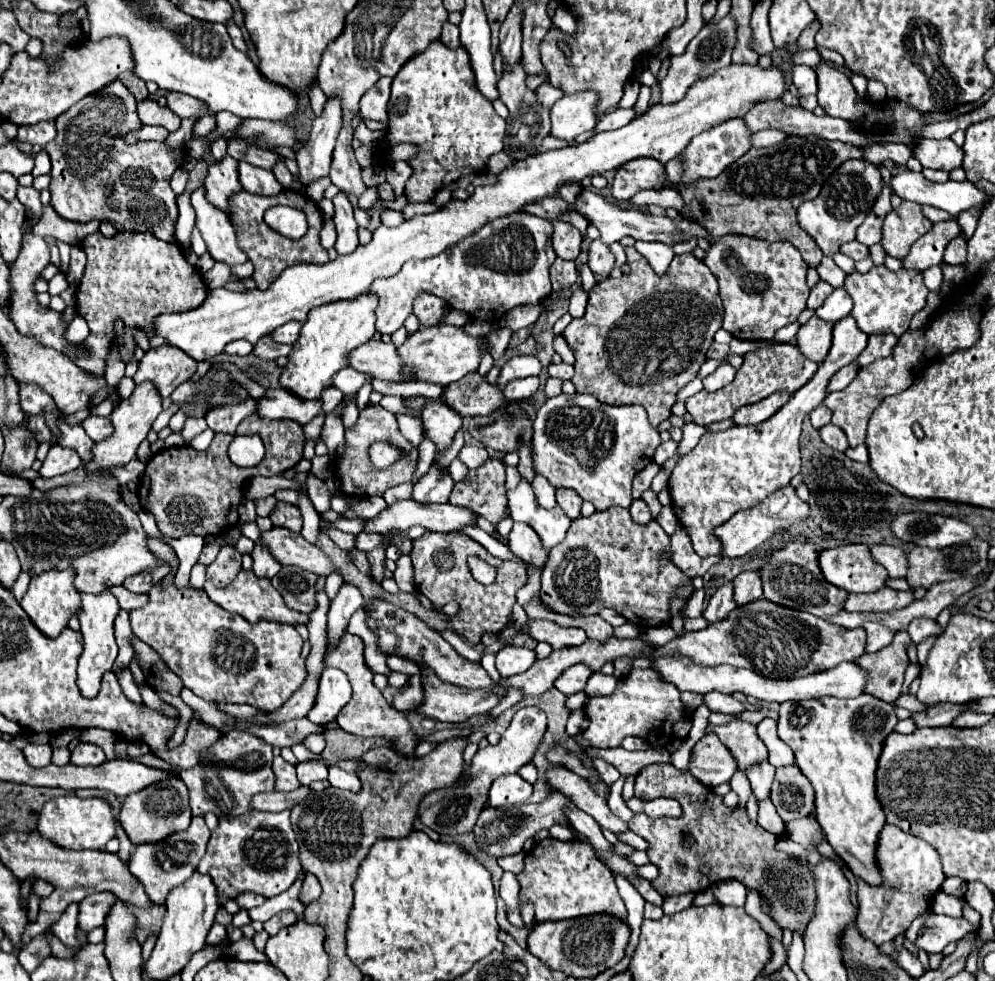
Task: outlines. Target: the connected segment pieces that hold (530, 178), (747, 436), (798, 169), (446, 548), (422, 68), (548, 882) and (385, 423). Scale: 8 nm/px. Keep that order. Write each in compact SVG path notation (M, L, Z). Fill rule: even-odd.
M727 66L717 70L715 74L711 74L705 80L699 80L697 84L693 84L693 88L689 88L689 92L685 94L683 100L675 102L675 104L657 104L653 106L649 112L645 112L643 116L635 118L633 122L629 122L627 126L613 130L613 132L601 132L593 138L589 138L583 144L575 144L575 146L567 146L561 150L551 150L551 152L543 152L537 156L527 156L525 160L519 160L517 164L505 168L499 176L497 176L497 184L495 186L483 186L477 188L473 196L469 196L465 202L461 200L451 200L443 210L427 214L427 216L413 216L411 220L405 220L401 226L397 228L387 228L387 226L379 226L377 232L373 234L373 240L367 246L359 246L353 254L349 256L337 256L333 262L327 264L297 264L287 268L271 286L269 290L261 292L261 290L247 290L245 294L241 292L231 292L227 288L217 288L217 290L209 290L207 300L189 312L177 312L177 314L161 314L155 320L155 328L159 336L165 336L169 340L171 346L181 348L185 354L189 354L193 360L201 362L201 360L211 360L215 356L219 356L223 352L223 348L233 342L233 340L249 340L251 344L255 344L263 334L273 332L275 328L283 326L285 322L305 322L307 314L323 304L331 304L331 302L339 302L339 300L353 300L359 294L365 294L369 290L369 286L377 280L377 278L389 278L393 276L407 260L423 260L423 258L431 258L437 256L439 252L443 252L447 246L455 244L457 240L473 234L475 230L479 230L483 224L487 224L493 218L511 214L521 210L521 204L533 202L537 198L547 198L551 194L557 194L557 188L565 182L581 182L585 176L591 174L603 174L607 170L615 170L617 166L635 160L639 156L651 156L657 162L661 162L663 166L673 160L675 156L679 156L689 140L697 134L701 134L703 130L709 130L725 120L737 118L737 116L745 116L745 112L749 110L749 106L753 106L757 100L773 100L779 98L785 92L785 80L783 74L777 68L759 68L755 66Z
M853 316L835 322L833 346L825 362L819 364L815 376L793 394L789 404L757 426L733 426L725 432L707 432L699 444L677 462L669 480L673 510L687 528L693 548L701 558L717 554L717 540L709 540L709 532L717 528L717 524L729 520L729 516L739 510L757 506L763 498L787 486L789 480L799 474L799 434L803 418L823 402L831 376L853 362L865 346L867 334L859 330Z
M815 134L787 136L783 144L751 148L721 176L701 180L701 184L693 184L693 188L681 188L679 184L677 188L685 200L683 216L705 224L705 228L709 228L709 232L713 232L717 238L725 234L745 234L767 242L789 242L801 252L809 268L817 268L823 252L817 248L817 244L813 244L813 238L799 228L795 218L797 208L821 192L825 180L835 172L835 168L855 158L863 158L861 148L845 142L829 142Z
M425 532L419 540L413 542L411 550L413 570L415 570L415 588L423 592L437 608L445 606L447 602L455 600L459 602L461 610L457 616L449 620L449 626L461 634L467 642L479 644L483 632L501 632L507 626L507 616L511 614L515 600L515 592L525 584L527 568L521 562L515 560L501 560L491 556L481 544L477 544L473 538L453 532L453 534L439 534L439 532ZM475 554L483 558L485 562L493 564L497 568L497 582L491 586L483 586L473 580L467 568L467 558Z
M433 42L421 56L415 56L401 72L393 78L391 86L391 100L387 104L387 132L385 142L389 146L383 146L383 150L389 150L401 142L417 144L417 156L407 160L413 168L411 178L405 182L405 198L407 202L433 202L435 194L455 182L457 178L465 174L479 174L485 170L487 160L503 150L503 136L505 136L505 120L495 114L493 104L477 92L477 86L473 84L473 70L469 68L469 56L465 56L463 48L457 48L457 52L441 46L439 42Z
M555 838L539 840L535 844L535 850L525 854L523 864L525 864L523 872L517 874L517 880L521 884L519 904L523 906L523 904L531 902L535 906L535 920L539 920L539 922L543 922L543 920L569 920L569 918L589 916L589 914L609 914L609 916L615 916L615 918L627 922L627 910L625 910L625 904L617 892L613 874L609 868L605 868L605 864L601 864L593 856L593 848L589 844L583 844L579 840L559 842Z
M367 404L361 412L359 412L359 418L357 422L347 428L345 432L345 452L335 458L333 462L333 474L335 478L341 482L339 486L339 494L347 494L347 496L383 496L387 488L391 486L397 486L397 484L403 484L403 482L411 482L413 478L413 468L415 468L415 460L417 458L417 448L413 448L405 438L403 434L399 432L399 424L397 424L397 418L395 414L387 412L385 408L381 408L379 404ZM377 440L383 440L383 442L389 442L391 446L399 448L405 452L405 456L401 458L401 462L395 462L391 464L389 468L385 470L377 470L371 460L369 460L369 446Z

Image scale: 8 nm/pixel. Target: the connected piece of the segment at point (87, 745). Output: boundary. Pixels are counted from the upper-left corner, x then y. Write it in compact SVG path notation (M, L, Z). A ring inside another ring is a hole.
M79 742L75 750L71 752L71 764L77 766L97 766L105 762L105 754L97 744L91 742Z

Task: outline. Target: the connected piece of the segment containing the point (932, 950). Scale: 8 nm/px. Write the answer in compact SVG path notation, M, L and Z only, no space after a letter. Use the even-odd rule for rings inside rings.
M927 918L917 934L915 946L927 954L941 954L949 942L961 940L969 932L977 932L979 926L969 924L965 918Z

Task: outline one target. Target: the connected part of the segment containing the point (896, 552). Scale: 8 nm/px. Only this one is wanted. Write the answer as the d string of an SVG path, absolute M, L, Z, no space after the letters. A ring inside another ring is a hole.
M877 544L871 548L873 558L877 558L889 572L891 578L905 578L907 576L907 556L905 550L899 546L887 546L887 544Z

